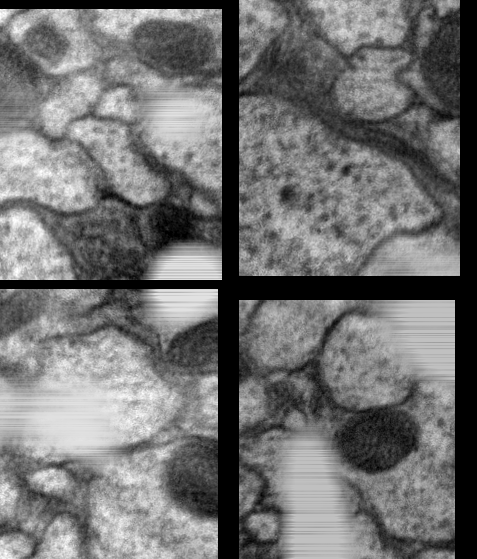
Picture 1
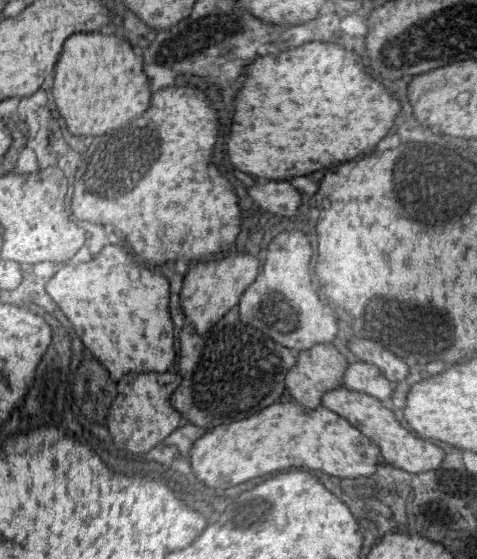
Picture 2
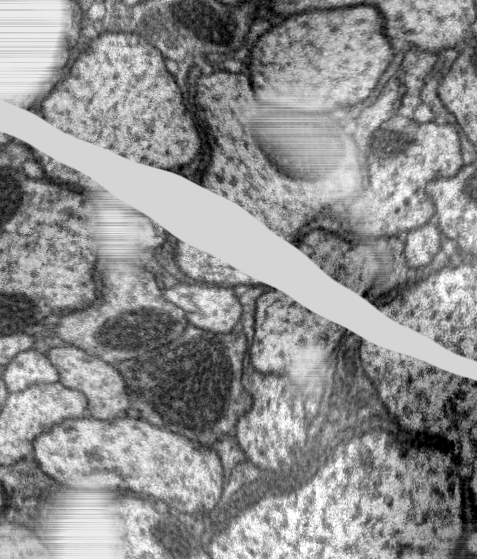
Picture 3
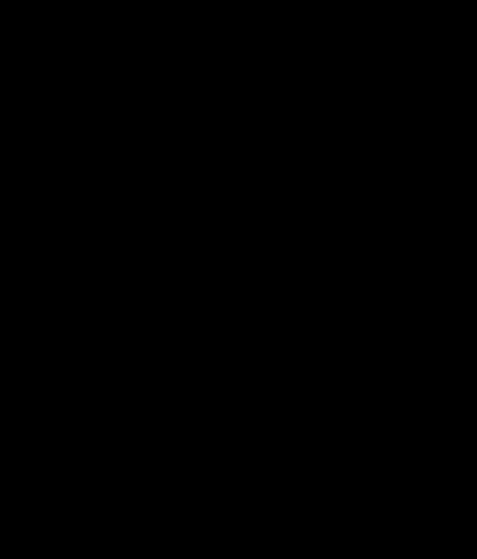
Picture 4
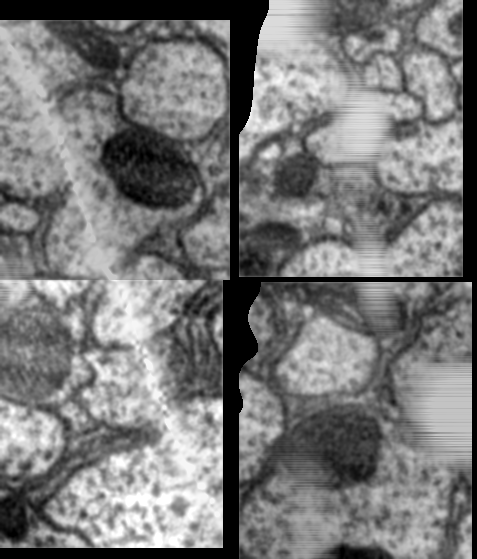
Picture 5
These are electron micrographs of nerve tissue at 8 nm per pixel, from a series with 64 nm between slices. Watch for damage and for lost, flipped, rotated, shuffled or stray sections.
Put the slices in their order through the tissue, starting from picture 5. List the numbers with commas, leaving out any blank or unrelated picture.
5, 1, 2, 3

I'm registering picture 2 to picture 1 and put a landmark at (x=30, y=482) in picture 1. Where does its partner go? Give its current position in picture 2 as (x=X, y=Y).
(x=246, y=199)

